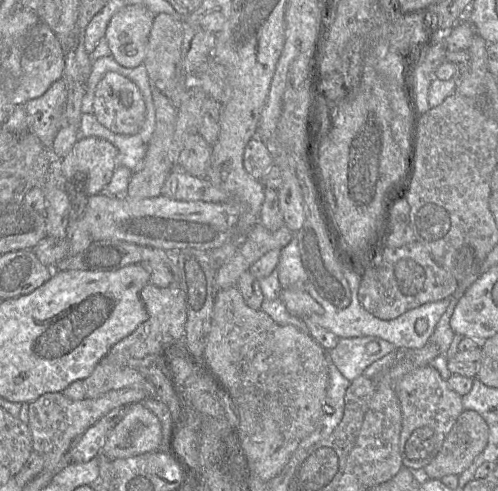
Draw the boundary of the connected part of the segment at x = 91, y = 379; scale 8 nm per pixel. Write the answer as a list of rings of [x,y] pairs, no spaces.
[[[99,362],[92,374],[84,380],[85,398],[97,398],[109,391],[127,388],[131,386],[143,386],[147,392],[147,398],[157,398],[154,386],[138,370],[128,367],[118,367],[109,363]]]

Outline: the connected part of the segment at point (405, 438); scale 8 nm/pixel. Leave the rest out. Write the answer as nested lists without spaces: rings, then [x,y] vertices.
[[[429,364],[404,375],[396,384],[395,392],[402,413],[399,437],[402,464],[411,470],[424,470],[438,454],[446,435],[463,412],[462,396],[452,390],[447,380]]]

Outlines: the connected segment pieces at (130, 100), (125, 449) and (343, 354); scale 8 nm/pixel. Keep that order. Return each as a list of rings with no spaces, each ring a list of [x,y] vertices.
[[[107,72],[97,84],[93,114],[116,134],[137,134],[145,120],[145,103],[137,85],[128,78]]]
[[[134,403],[108,435],[101,453],[114,461],[158,451],[161,442],[159,419],[143,403]]]
[[[373,336],[356,337],[356,338],[340,338],[337,345],[328,352],[333,365],[341,373],[341,375],[349,382],[362,375],[364,370],[376,360],[385,355],[394,352],[395,346],[391,343]]]

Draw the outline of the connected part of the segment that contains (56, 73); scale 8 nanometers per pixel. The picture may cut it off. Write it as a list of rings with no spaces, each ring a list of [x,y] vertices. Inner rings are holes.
[[[20,7],[3,23],[1,49],[10,46],[18,46],[21,50],[21,76],[10,94],[10,102],[13,107],[24,106],[28,101],[41,97],[54,82],[62,79],[65,51],[55,33],[36,12]]]

